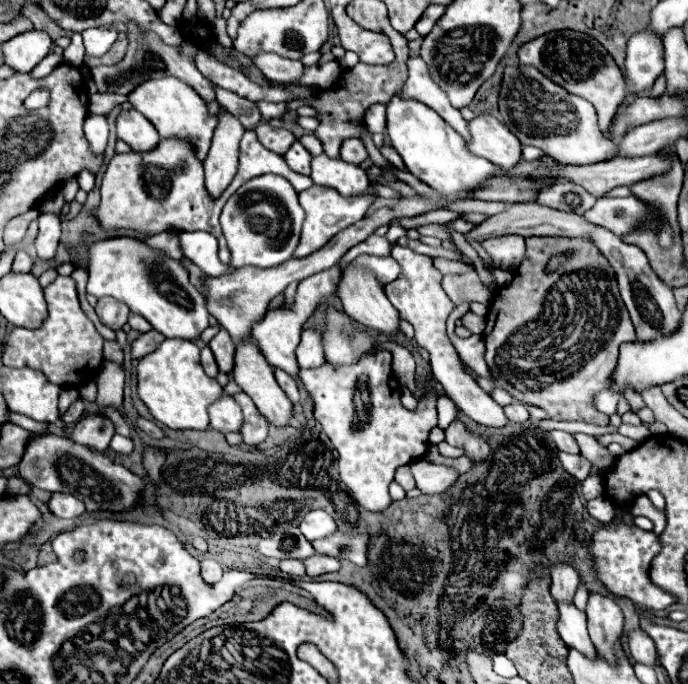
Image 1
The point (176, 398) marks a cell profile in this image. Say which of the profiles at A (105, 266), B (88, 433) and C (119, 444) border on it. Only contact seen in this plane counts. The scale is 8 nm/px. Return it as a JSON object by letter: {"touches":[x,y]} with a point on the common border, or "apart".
{"A":{"touches":[180,339]},"B":"apart","C":"apart"}

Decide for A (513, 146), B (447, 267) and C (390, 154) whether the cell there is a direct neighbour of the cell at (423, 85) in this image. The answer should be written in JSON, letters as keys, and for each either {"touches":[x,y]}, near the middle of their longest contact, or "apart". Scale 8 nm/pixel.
{"A":{"touches":[469,131]},"B":"apart","C":"apart"}

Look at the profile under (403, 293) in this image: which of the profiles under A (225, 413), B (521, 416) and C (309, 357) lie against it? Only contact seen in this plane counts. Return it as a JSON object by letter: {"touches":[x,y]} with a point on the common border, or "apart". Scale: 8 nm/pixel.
{"A":"apart","B":{"touches":[505,413]},"C":"apart"}

